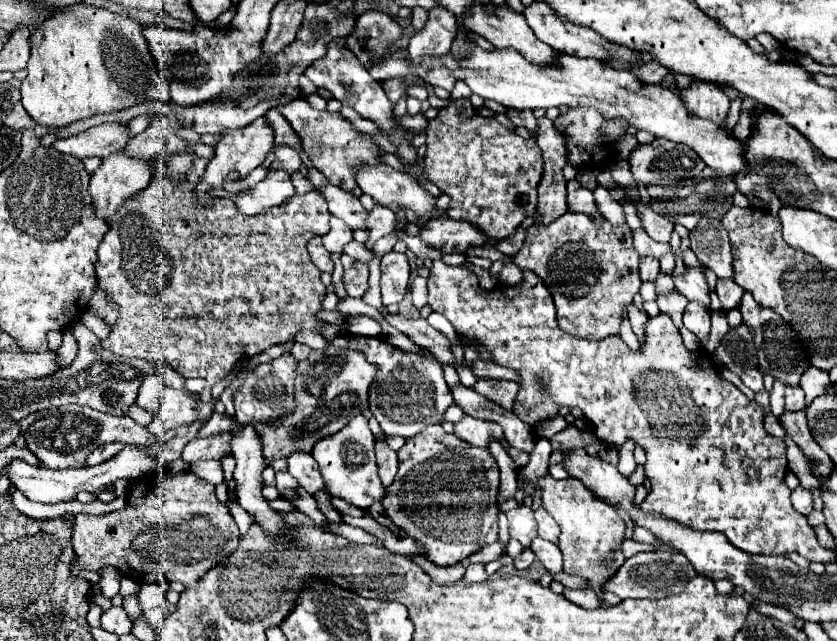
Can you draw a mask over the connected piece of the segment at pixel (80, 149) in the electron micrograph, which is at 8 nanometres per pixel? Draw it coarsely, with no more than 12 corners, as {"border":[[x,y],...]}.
{"border":[[104,123],[54,143],[78,159],[126,147],[128,125]]}

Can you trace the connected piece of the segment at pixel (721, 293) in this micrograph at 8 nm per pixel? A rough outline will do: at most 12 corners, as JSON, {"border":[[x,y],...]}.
{"border":[[718,279],[716,295],[730,311],[744,289],[732,279]]}

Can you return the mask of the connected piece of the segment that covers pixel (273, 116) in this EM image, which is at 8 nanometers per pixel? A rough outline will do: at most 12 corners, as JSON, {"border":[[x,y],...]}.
{"border":[[276,109],[266,117],[274,125],[276,145],[302,149],[298,135]]}

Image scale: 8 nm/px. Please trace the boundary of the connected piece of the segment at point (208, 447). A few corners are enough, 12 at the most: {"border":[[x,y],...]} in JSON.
{"border":[[234,423],[220,435],[190,441],[182,459],[194,463],[232,455],[232,437],[242,425]]}

